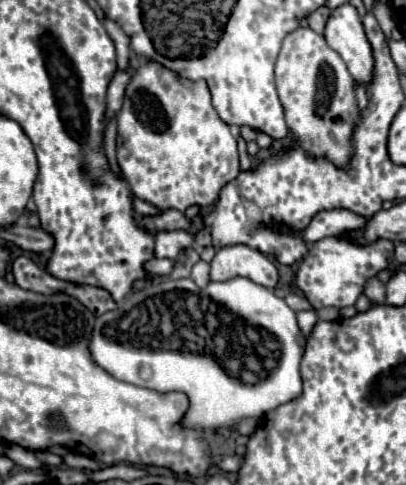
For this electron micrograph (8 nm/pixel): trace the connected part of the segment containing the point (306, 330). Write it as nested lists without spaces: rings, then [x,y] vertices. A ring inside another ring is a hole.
[[[314,309],[308,310],[308,311],[301,311],[297,313],[297,321],[298,325],[305,337],[307,337],[314,325],[317,322],[317,314]]]

